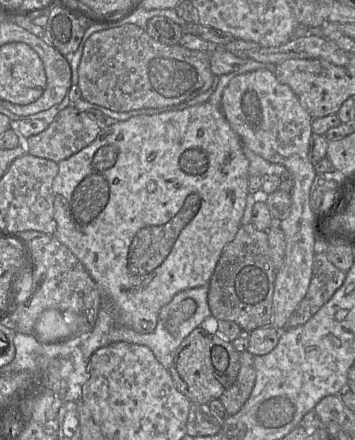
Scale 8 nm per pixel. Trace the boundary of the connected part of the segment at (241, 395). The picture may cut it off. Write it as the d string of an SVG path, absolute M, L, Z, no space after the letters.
M247 350L239 352L240 369L237 379L220 397L227 415L236 414L250 397L256 378L254 357Z

